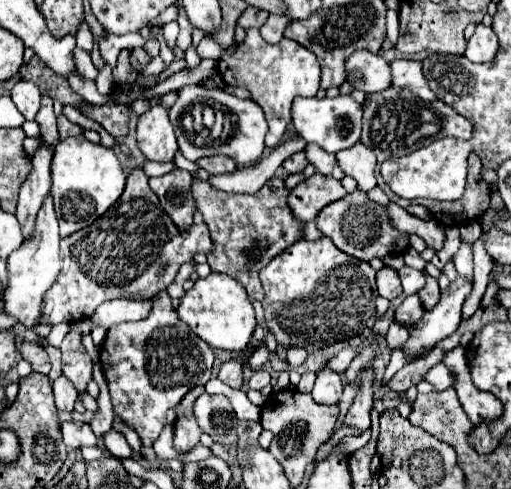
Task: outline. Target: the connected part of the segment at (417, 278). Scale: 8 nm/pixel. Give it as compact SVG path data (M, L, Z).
M403 267L399 269L399 277L403 283L403 293L405 295L415 295L425 287L425 275L413 267Z

